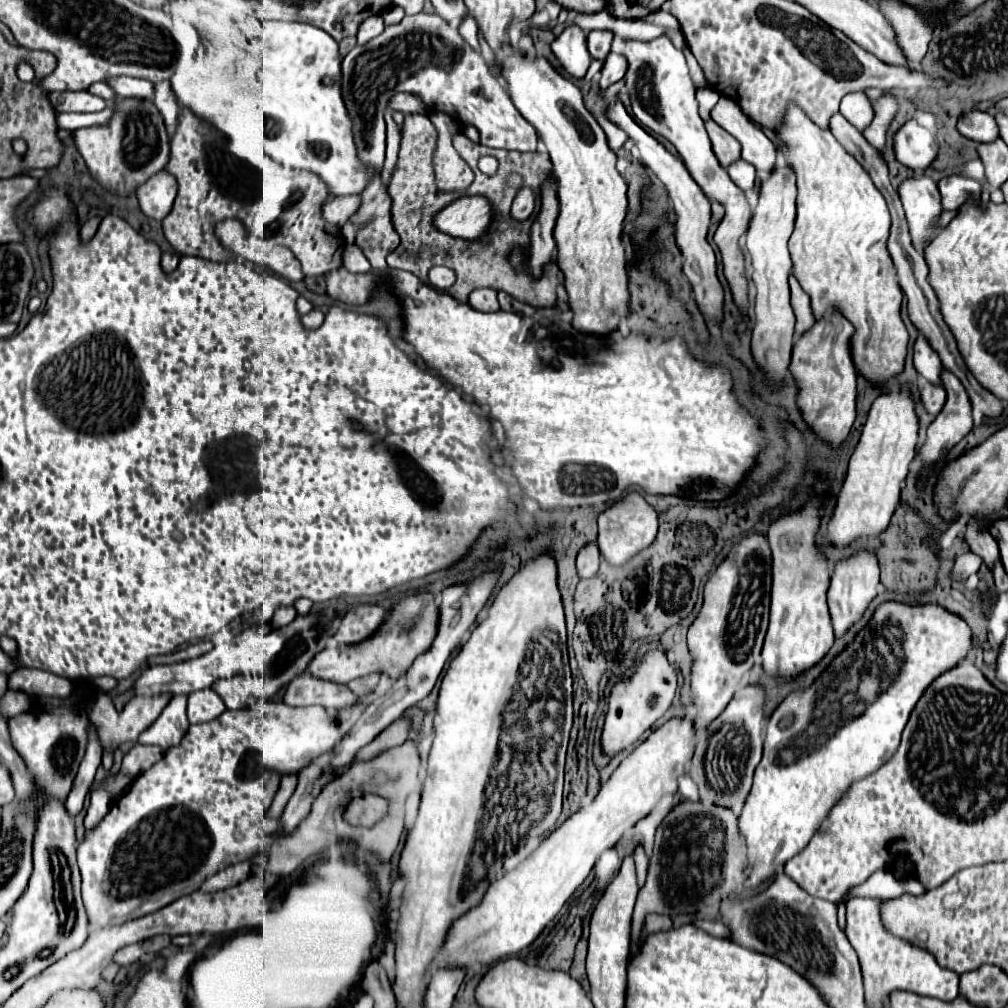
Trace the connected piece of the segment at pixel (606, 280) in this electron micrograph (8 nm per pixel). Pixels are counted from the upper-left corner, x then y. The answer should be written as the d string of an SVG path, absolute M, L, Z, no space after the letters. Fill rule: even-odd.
M502 45L500 51L496 53L496 61L498 61L498 69L500 69L500 75L498 79L502 79L506 83L506 89L508 89L508 95L514 103L514 107L520 111L522 117L526 117L526 121L536 129L540 141L544 143L550 159L552 159L552 165L554 165L554 175L556 175L556 193L558 193L558 205L560 205L560 211L558 211L558 219L556 219L556 227L554 227L554 239L556 239L556 247L558 247L558 265L560 265L560 271L564 273L564 279L566 279L566 291L568 291L568 303L574 311L574 327L582 327L582 331L610 331L610 327L618 327L618 321L622 315L628 315L628 275L626 275L626 253L624 253L624 245L622 245L622 221L626 217L626 211L628 211L628 197L626 197L626 183L622 179L622 175L618 173L616 169L616 153L608 147L608 139L606 139L606 133L602 131L602 127L598 125L596 117L584 107L584 101L582 101L582 93L580 89L564 79L544 57L528 57L524 55L522 51L518 51L516 47L512 45Z

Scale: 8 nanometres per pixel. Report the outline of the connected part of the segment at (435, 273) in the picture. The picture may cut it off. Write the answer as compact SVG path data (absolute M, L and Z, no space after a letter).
M434 267L428 277L430 277L430 285L434 289L440 289L440 291L448 289L454 283L454 279L456 279L456 275L450 269L446 269L446 267Z

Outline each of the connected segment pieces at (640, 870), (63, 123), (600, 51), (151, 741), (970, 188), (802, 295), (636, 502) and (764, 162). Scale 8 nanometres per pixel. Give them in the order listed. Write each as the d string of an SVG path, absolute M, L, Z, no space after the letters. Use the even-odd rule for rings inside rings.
M638 847L638 849L636 849L636 853L634 853L634 861L636 861L638 887L642 887L642 885L644 885L644 881L646 881L646 871L648 871L648 857L646 857L646 853L644 853L644 849L642 849L642 847Z
M108 105L100 113L60 113L58 115L58 127L60 129L82 129L82 127L92 127L92 125L106 125L114 117L112 105Z
M590 31L588 33L588 51L594 59L604 61L606 55L610 53L612 45L612 31Z
M172 697L164 707L162 715L138 737L142 745L160 745L164 749L178 745L188 731L186 717L186 697Z
M950 175L950 177L940 179L938 189L942 191L944 209L958 211L972 197L980 197L984 191L984 185L974 179L964 177L964 175Z
M790 275L790 291L792 291L792 309L796 315L796 331L806 331L806 327L810 327L810 323L814 323L812 305L810 305L810 297L800 287L800 283L794 275Z
M640 493L628 495L624 501L608 507L598 517L598 549L602 557L614 567L622 567L630 559L634 559L640 551L650 547L650 543L654 543L656 539L656 533L658 533L658 515Z
M726 95L714 105L710 117L724 127L742 145L742 159L752 159L758 173L770 175L776 169L776 149L774 143L748 121L738 103Z

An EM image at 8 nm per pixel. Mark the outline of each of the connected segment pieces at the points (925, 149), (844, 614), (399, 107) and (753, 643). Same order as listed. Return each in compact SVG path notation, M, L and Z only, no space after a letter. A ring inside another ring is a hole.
M910 119L894 135L894 151L896 159L902 165L914 169L916 173L922 173L938 155L936 137L926 127L920 127L916 119Z
M860 551L852 559L840 561L836 565L830 587L828 587L828 609L830 609L830 619L832 619L836 639L844 637L848 633L848 629L852 629L864 617L870 603L878 595L878 591L876 591L876 587L880 583L878 577L880 577L878 561L872 553L866 553L866 551Z
M396 93L390 99L390 107L400 113L426 113L424 101L412 93Z
M750 535L740 541L728 559L718 565L704 587L704 605L688 629L690 665L690 701L694 705L694 729L706 729L730 703L742 687L742 677L754 665L754 653L760 653L770 609L770 547L766 537Z

